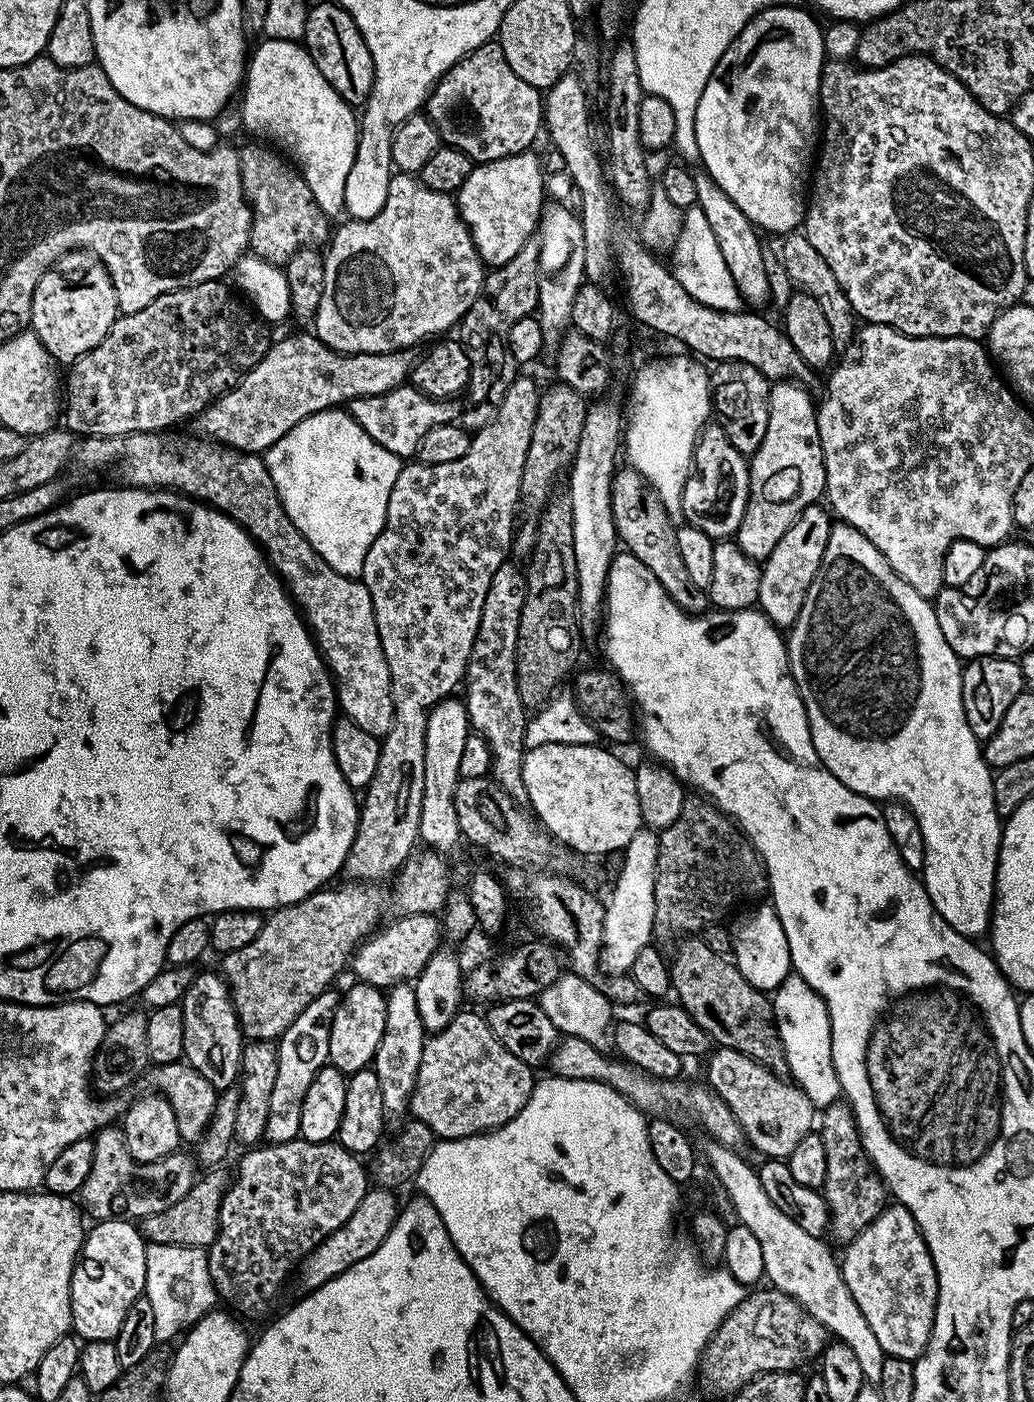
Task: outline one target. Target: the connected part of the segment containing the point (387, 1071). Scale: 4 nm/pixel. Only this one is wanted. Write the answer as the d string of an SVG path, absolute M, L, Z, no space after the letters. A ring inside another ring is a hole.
M411 983L395 984L393 988L387 989L386 995L386 1030L382 1030L382 1042L378 1042L374 1071L378 1074L378 1083L382 1085L385 1113L392 1115L393 1112L400 1116L409 1111L408 1100L412 1097L418 1066L422 1062L426 1031L418 1014L415 990Z

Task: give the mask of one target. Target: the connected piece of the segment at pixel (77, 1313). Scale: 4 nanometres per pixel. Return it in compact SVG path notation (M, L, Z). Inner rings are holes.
M101 1220L87 1229L84 1245L72 1271L71 1331L81 1341L115 1341L126 1310L144 1296L146 1241L131 1220Z

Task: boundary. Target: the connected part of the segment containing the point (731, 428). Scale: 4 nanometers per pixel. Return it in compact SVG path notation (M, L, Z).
M726 361L717 363L713 368L710 372L710 387L712 407L718 423L722 430L726 430L726 438L730 438L734 450L746 458L751 457L758 446L762 446L762 438L766 438L770 381L746 362Z

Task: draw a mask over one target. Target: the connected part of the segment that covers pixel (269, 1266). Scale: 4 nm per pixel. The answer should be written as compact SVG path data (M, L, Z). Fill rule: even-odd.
M297 1138L281 1144L268 1142L263 1146L252 1146L245 1152L248 1153L241 1158L236 1176L234 1172L224 1191L220 1229L206 1250L217 1297L223 1303L225 1300L229 1304L227 1307L241 1317L260 1316L279 1298L280 1287L287 1282L288 1275L291 1272L293 1275L304 1257L351 1218L370 1187L365 1161L360 1161L363 1159L357 1153L347 1152L338 1142L310 1142Z

